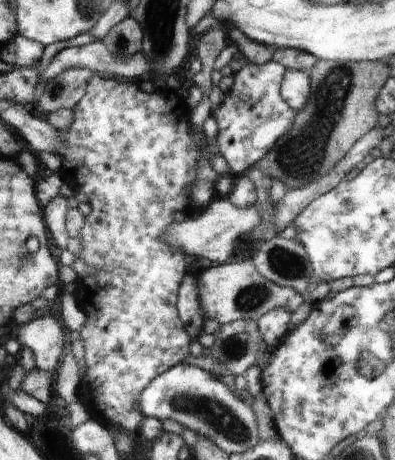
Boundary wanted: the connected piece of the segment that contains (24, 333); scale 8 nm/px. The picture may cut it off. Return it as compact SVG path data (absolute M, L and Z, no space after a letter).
M44 315L23 325L17 335L19 343L33 351L35 365L39 370L53 369L51 373L55 374L63 348L69 346L62 322L51 315Z

